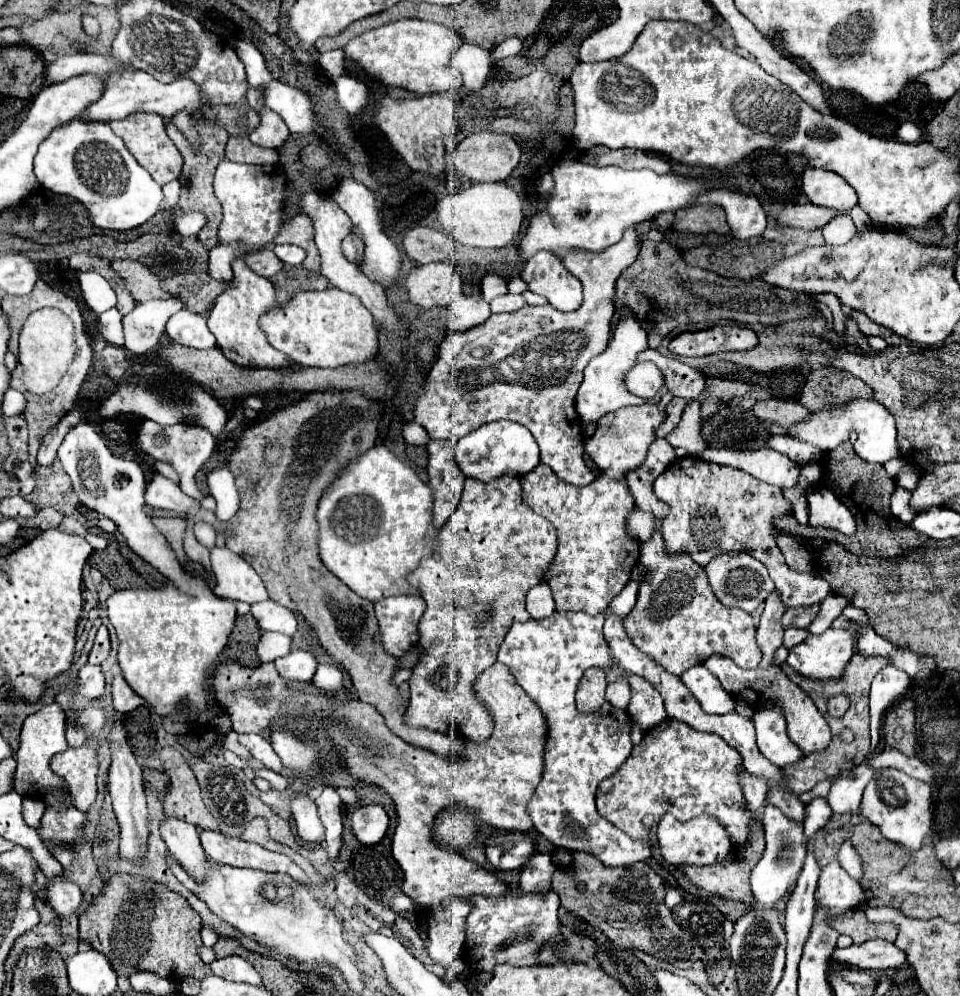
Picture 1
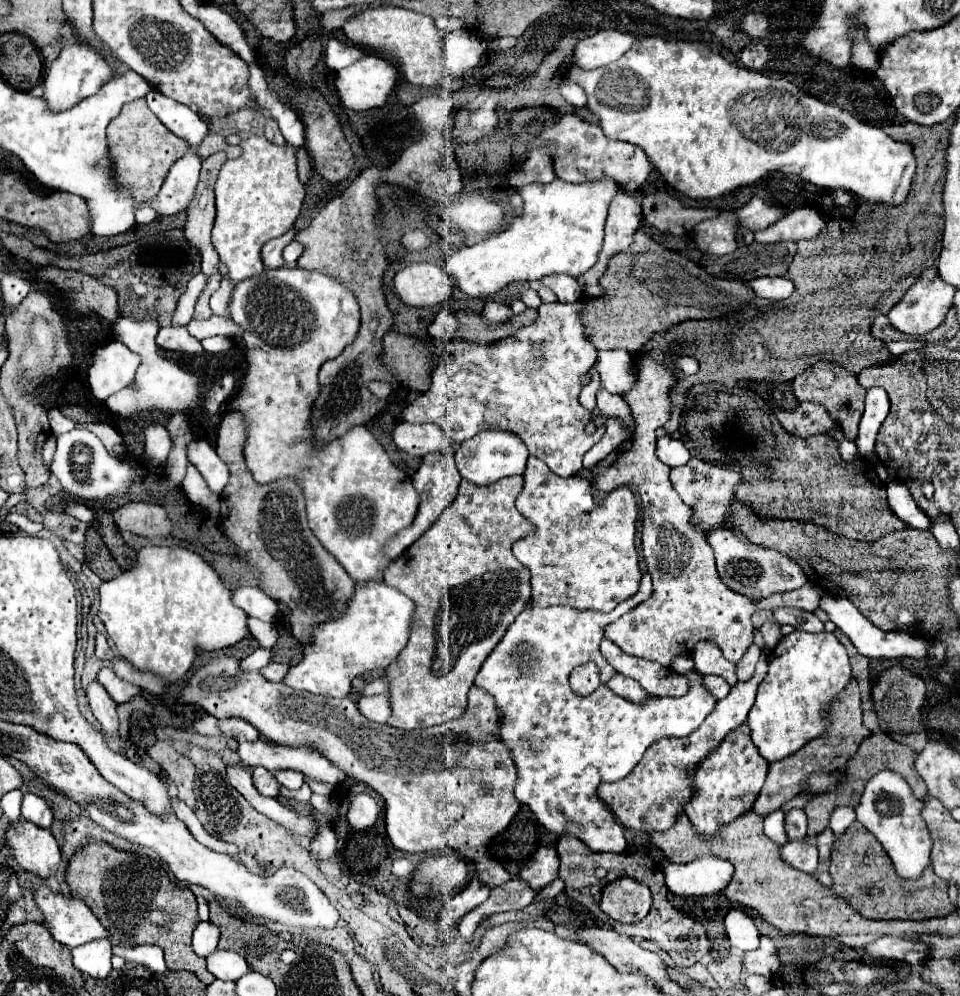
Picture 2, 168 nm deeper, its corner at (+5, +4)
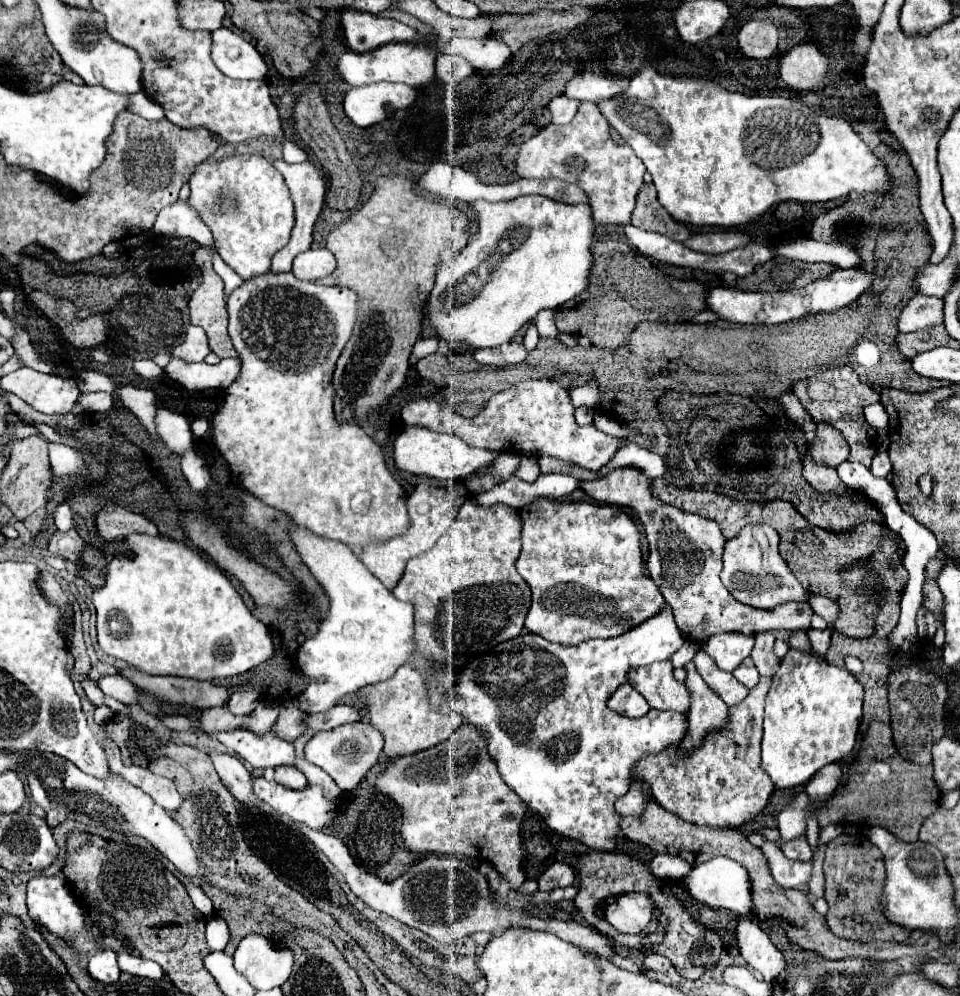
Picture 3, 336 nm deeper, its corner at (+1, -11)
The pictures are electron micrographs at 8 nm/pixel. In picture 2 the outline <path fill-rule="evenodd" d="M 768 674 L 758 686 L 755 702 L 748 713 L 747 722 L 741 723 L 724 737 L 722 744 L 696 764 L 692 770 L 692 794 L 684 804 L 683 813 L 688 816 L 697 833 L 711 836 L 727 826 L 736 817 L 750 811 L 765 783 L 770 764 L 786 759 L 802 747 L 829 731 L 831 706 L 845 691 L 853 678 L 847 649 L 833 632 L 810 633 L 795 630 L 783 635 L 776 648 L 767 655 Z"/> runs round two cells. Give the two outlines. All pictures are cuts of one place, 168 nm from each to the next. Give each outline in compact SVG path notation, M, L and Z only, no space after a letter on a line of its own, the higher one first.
M795 630L783 635L776 648L767 655L768 674L758 686L755 702L748 713L747 723L751 730L752 742L761 757L768 764L786 759L802 747L829 731L831 706L840 693L845 691L853 678L847 649L838 641L833 632L810 633Z
M741 723L731 729L722 744L692 770L692 794L684 804L683 813L688 816L696 832L702 836L711 836L735 821L736 817L750 811L765 783L769 767L770 764L761 757L752 742L748 723Z

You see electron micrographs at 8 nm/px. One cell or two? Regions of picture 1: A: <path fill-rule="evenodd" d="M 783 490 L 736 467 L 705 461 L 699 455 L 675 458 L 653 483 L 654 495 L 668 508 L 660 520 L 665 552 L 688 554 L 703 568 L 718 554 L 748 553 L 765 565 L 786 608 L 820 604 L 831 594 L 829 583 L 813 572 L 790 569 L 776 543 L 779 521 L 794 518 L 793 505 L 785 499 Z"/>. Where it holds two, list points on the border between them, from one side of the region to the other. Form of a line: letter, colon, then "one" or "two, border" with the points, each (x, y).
A: one

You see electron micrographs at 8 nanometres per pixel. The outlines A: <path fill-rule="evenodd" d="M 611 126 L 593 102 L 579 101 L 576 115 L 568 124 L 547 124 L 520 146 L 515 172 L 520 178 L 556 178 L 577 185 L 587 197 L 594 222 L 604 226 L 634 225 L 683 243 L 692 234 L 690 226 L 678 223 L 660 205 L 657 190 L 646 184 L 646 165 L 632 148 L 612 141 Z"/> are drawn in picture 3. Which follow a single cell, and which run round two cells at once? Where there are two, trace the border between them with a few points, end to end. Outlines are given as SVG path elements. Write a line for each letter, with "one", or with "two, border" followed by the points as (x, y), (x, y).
A: two, border (645, 183), (636, 196), (635, 208), (631, 214), (631, 224)

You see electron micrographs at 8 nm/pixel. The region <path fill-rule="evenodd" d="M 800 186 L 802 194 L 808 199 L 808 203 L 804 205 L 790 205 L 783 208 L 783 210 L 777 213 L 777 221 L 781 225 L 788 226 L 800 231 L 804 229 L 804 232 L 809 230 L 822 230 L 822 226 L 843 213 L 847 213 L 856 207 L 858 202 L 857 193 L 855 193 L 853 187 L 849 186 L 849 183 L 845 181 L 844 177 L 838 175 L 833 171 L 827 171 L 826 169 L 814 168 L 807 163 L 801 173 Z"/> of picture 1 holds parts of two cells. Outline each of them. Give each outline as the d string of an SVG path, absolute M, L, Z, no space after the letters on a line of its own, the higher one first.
M809 163L801 173L800 186L808 201L821 208L847 213L859 204L857 193L844 177L833 171L814 168Z
M805 203L804 205L790 205L783 208L783 210L777 213L777 221L781 225L788 226L800 231L804 229L804 232L809 230L822 230L822 226L835 218L843 214L842 212L836 212L831 208L821 208L820 205L814 205L814 203Z

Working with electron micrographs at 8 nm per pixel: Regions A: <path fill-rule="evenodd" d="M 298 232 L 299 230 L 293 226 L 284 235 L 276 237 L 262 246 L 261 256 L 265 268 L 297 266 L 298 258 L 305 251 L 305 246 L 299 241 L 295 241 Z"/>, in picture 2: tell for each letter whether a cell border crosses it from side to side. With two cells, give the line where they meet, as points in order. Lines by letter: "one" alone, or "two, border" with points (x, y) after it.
A: two, border (294, 240), (282, 251), (285, 265)

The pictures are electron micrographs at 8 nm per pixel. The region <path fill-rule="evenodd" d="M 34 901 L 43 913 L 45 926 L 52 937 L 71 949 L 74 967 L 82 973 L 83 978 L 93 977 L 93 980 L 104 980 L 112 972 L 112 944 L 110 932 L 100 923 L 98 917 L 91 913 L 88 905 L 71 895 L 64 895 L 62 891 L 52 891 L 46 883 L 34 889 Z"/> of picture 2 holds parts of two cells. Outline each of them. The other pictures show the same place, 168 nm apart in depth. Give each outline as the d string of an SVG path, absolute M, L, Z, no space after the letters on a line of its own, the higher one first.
M46 883L34 889L33 897L36 906L43 913L45 926L47 926L52 937L61 945L72 950L97 939L111 938L110 932L106 930L98 917L91 913L91 909L80 898L76 898L72 894L64 895L62 891L52 891Z
M109 938L97 939L71 950L74 967L83 978L104 980L112 972L112 944Z

